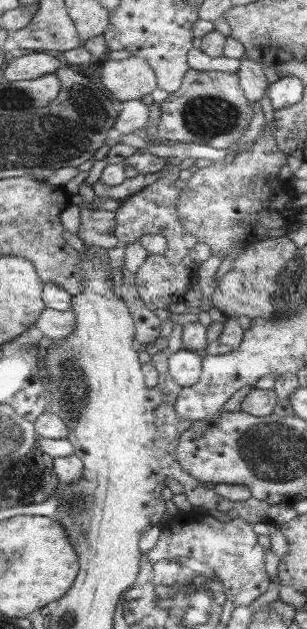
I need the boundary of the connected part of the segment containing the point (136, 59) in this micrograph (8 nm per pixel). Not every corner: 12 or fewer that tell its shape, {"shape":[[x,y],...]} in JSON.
{"shape":[[140,56],[100,66],[103,89],[117,101],[139,100],[159,88]]}

